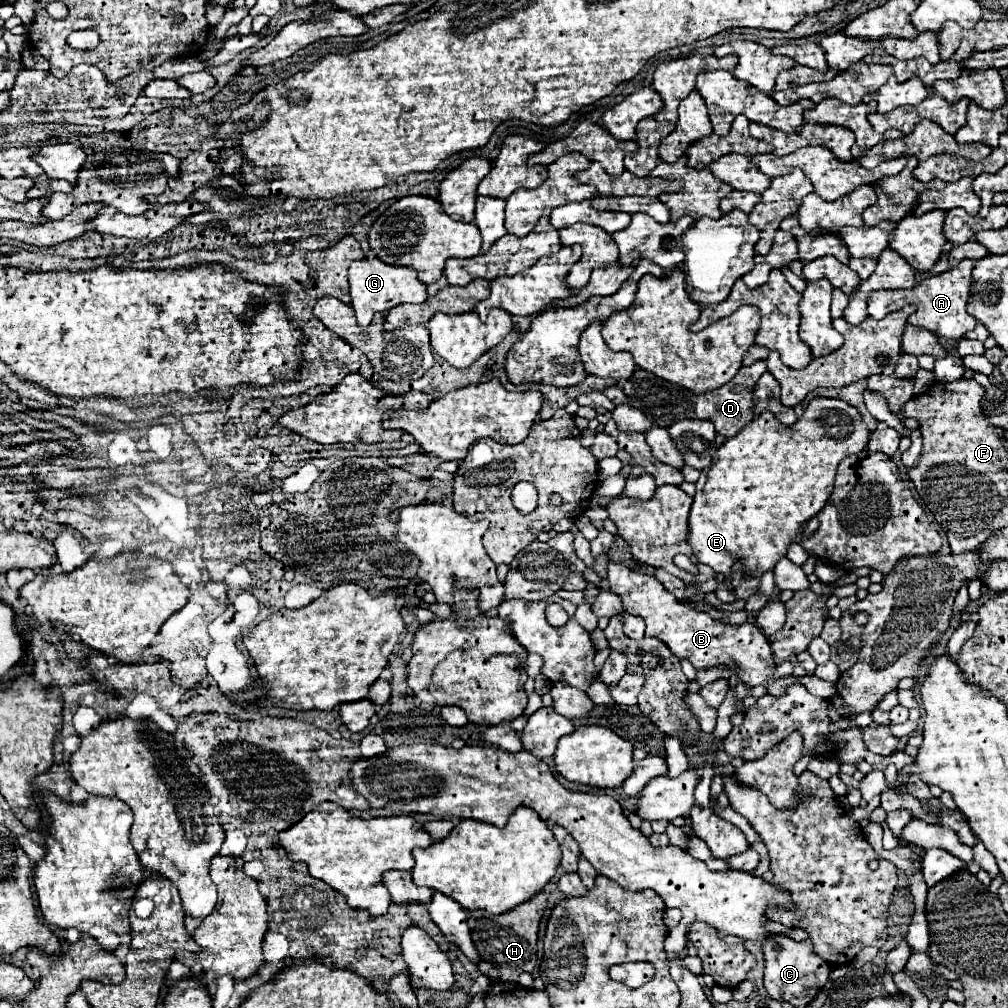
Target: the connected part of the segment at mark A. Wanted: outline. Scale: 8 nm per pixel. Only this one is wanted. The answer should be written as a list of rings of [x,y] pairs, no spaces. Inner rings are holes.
[[[964,259],[958,263],[958,267],[928,277],[920,281],[910,291],[874,291],[868,299],[868,313],[874,319],[882,319],[888,313],[894,313],[896,309],[902,309],[904,305],[916,305],[916,313],[910,317],[910,325],[922,327],[932,331],[934,335],[942,339],[962,339],[968,331],[976,327],[976,319],[966,313],[966,301],[970,297],[970,273],[972,273],[974,261]]]

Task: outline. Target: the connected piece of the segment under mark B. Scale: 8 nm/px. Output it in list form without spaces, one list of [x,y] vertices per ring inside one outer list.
[[[608,563],[610,589],[620,595],[624,607],[632,615],[640,615],[646,623],[646,635],[660,639],[678,659],[688,659],[694,669],[730,667],[742,683],[764,685],[776,669],[768,637],[752,623],[728,625],[714,621],[708,613],[696,611],[688,603],[680,603],[654,575],[630,571],[622,563]]]

